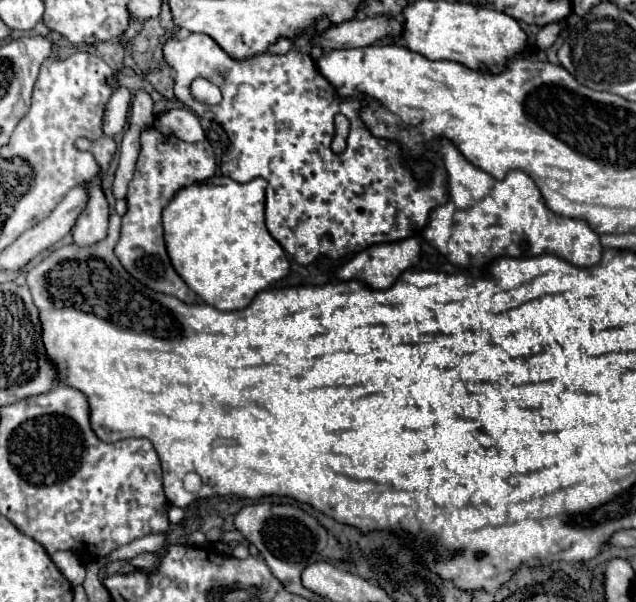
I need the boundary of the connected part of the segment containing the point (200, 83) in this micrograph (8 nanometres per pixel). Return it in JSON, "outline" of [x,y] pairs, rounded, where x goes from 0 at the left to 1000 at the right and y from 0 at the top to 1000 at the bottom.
{"outline":[[[310,128],[300,138],[300,158],[310,168],[325,171],[325,174],[341,174],[347,168],[347,151],[335,138],[329,138],[325,131],[316,131],[316,128]]]}

